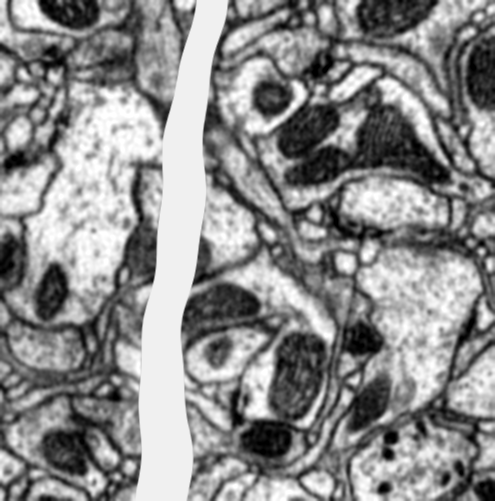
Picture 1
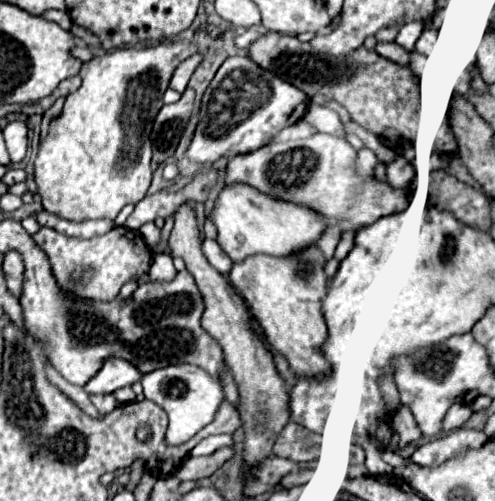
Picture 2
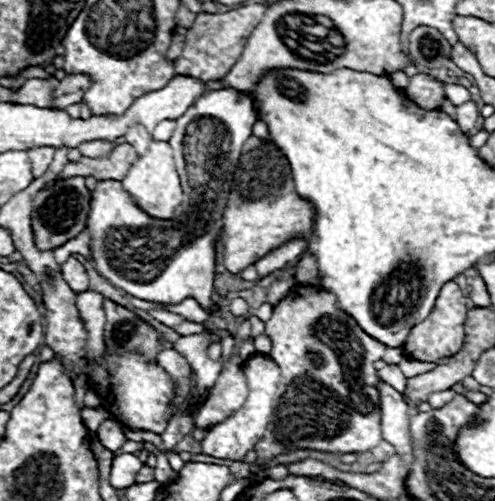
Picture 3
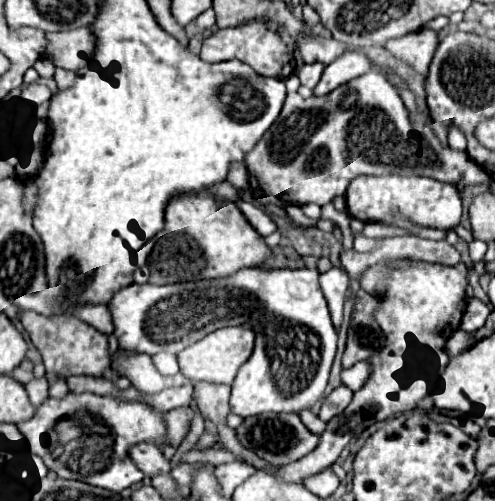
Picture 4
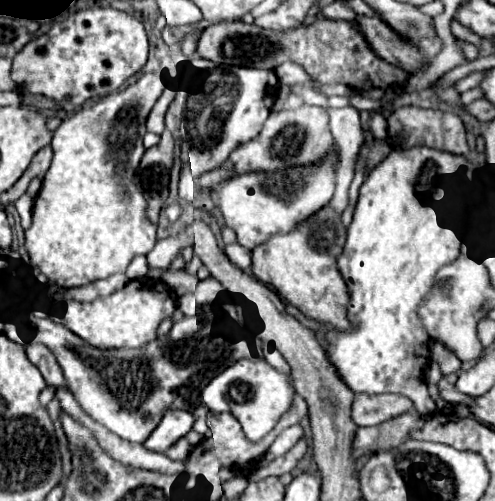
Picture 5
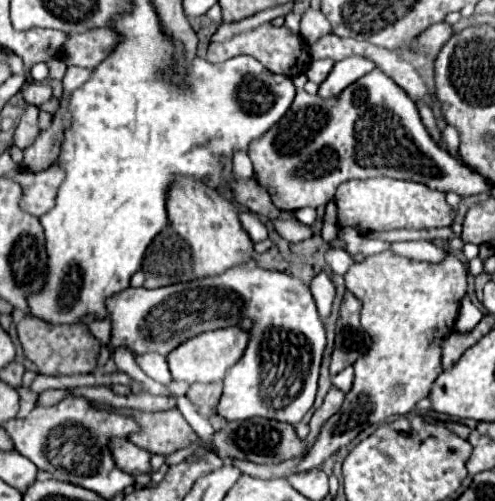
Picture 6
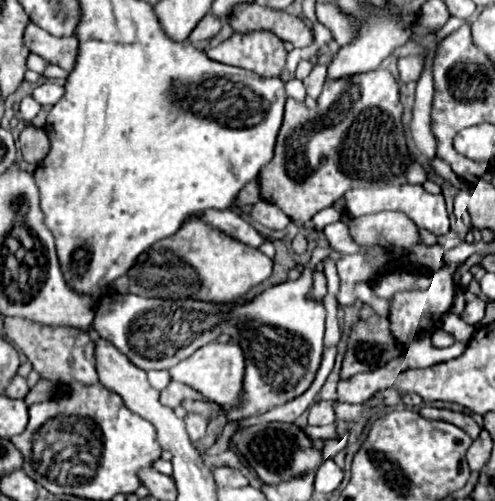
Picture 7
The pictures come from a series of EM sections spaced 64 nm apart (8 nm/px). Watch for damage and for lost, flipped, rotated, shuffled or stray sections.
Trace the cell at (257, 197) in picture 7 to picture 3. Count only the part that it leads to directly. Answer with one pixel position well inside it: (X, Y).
(306, 271)

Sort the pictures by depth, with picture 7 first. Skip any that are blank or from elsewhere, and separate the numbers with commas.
7, 3, 4, 6, 1, 5, 2

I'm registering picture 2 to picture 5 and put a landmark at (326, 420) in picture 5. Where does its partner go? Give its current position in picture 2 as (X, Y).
(250, 443)

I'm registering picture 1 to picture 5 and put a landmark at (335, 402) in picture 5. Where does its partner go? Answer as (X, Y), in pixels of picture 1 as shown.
(152, 82)

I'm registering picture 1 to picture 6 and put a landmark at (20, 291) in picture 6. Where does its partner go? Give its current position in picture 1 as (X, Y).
(5, 290)

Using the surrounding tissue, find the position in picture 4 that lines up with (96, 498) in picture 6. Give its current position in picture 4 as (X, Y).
(104, 494)

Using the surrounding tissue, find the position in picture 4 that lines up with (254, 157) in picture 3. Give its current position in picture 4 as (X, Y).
(165, 271)

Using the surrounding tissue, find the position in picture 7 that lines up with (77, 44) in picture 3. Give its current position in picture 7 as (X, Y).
(104, 488)

